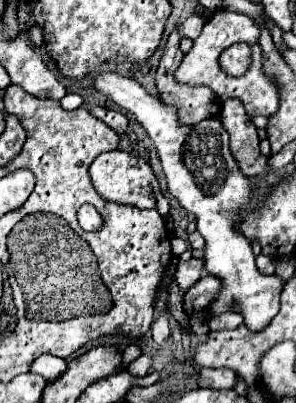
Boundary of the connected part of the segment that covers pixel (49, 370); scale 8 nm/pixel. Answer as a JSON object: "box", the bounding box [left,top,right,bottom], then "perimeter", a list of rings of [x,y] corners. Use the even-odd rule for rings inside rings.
{"box":[30,355,66,381],"perimeter":[[[40,355],[38,359],[34,359],[34,363],[30,365],[30,373],[38,373],[42,375],[46,381],[54,381],[56,377],[60,377],[66,371],[66,361],[54,355]]]}

